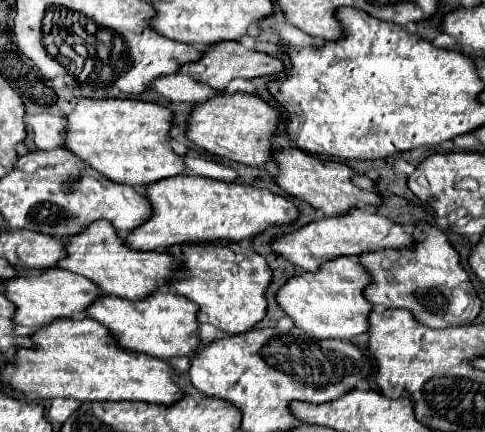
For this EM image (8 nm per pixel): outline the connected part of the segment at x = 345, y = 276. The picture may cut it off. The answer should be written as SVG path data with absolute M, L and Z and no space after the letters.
M338 257L322 263L314 273L300 273L290 277L276 293L280 309L294 321L294 325L314 339L342 339L348 341L366 333L368 313L372 305L362 297L362 287L370 283L368 273L360 267L358 259Z

